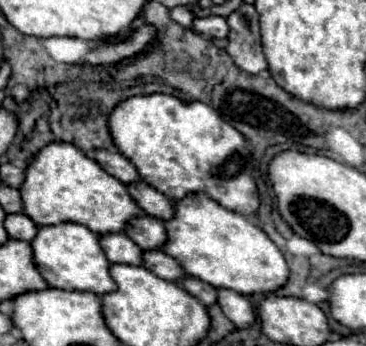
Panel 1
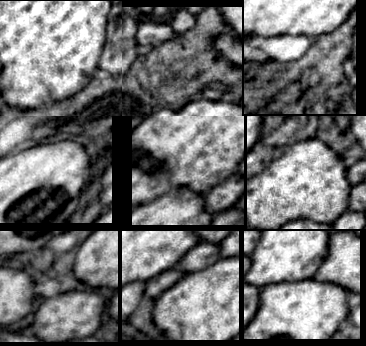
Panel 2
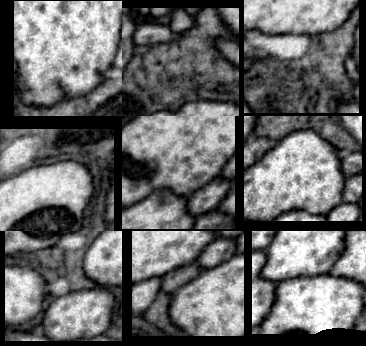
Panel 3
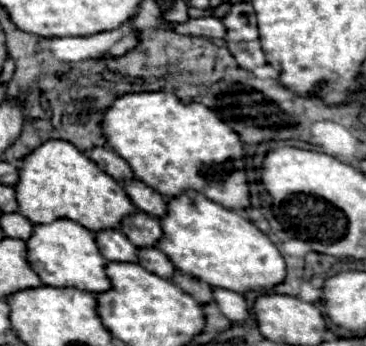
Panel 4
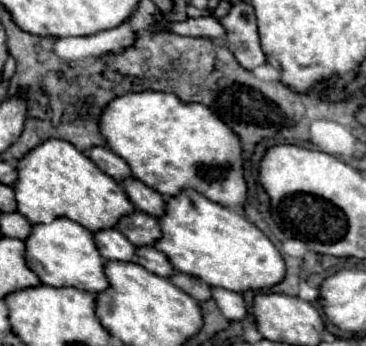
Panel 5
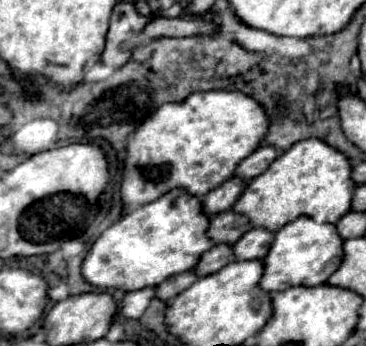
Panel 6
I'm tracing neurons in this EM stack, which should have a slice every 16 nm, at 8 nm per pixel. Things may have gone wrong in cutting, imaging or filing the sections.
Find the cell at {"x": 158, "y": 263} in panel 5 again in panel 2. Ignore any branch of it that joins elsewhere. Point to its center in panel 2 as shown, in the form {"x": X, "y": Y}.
{"x": 205, "y": 254}

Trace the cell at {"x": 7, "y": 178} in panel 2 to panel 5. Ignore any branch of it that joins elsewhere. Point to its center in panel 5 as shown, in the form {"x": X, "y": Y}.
{"x": 330, "y": 206}

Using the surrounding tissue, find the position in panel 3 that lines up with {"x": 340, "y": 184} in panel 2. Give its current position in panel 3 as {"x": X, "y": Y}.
{"x": 333, "y": 176}

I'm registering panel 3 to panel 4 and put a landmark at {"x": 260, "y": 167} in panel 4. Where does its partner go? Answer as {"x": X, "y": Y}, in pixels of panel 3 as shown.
{"x": 96, "y": 180}

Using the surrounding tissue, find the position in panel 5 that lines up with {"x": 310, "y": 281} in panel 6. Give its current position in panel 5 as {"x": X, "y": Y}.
{"x": 55, "y": 281}

